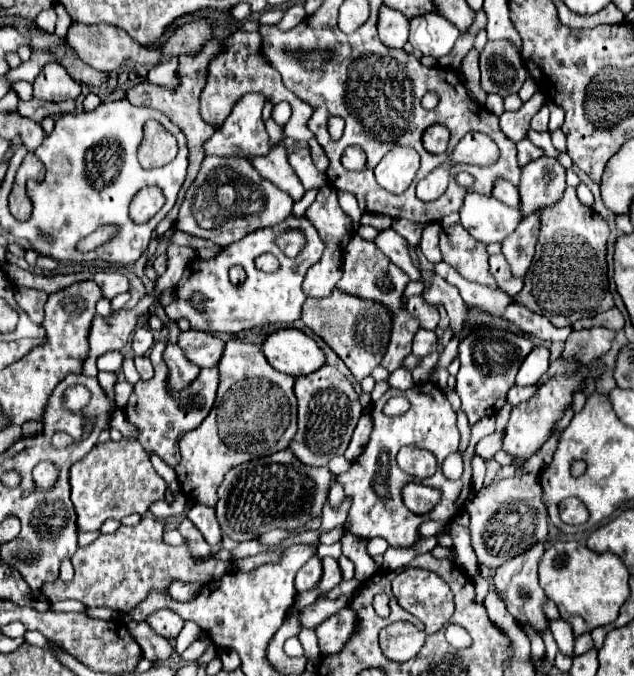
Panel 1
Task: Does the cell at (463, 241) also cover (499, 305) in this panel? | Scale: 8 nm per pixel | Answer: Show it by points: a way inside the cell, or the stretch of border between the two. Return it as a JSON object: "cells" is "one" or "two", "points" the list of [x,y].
{"cells":"two","points":[[442,261],[454,267],[464,279],[470,282],[485,285],[492,290],[499,288]]}

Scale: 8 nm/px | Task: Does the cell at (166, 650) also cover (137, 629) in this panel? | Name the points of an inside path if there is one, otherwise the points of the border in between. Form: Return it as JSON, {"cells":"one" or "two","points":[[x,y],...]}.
{"cells":"one","points":[[152,639]]}

